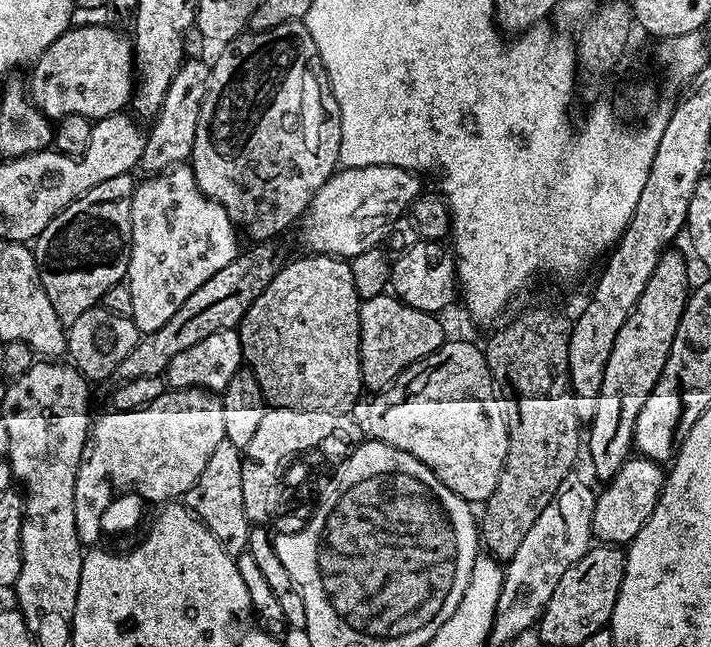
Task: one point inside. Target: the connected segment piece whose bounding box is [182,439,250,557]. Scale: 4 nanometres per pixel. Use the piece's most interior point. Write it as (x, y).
(216, 499)

